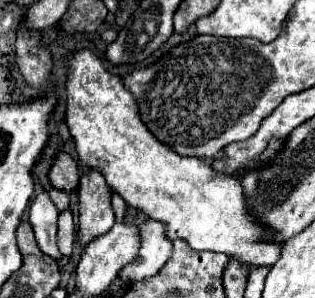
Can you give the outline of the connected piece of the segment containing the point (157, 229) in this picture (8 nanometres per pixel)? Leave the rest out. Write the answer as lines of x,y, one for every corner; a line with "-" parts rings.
145,220
141,224
141,248
139,248
139,254
131,264
127,264
121,270
119,278
123,282
145,280
145,278
157,274
165,266
171,252
173,252
173,242
165,234
163,222

